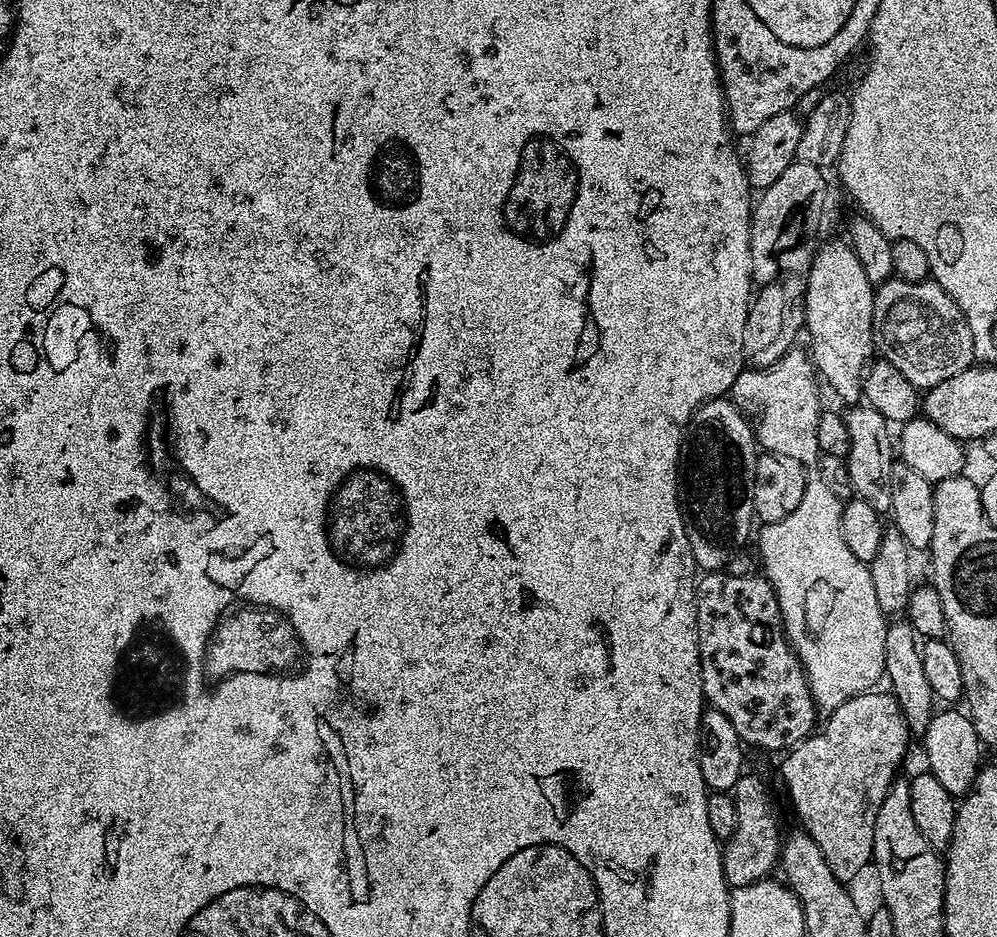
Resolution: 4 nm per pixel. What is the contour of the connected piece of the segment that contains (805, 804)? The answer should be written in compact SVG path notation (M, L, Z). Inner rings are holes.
M880 691L863 692L831 709L828 721L791 749L780 764L788 800L804 823L803 831L811 834L830 870L845 882L872 864L874 818L908 752L910 733L899 702L891 691Z

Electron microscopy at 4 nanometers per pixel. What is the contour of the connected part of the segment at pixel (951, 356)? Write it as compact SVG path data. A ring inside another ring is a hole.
M893 278L875 289L872 342L875 351L889 360L918 390L927 390L973 367L976 344L970 326L950 294L931 279L906 282Z

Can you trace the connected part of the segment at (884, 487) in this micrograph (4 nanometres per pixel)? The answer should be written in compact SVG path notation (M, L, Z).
M852 406L847 411L844 416L844 425L848 427L846 461L852 491L859 499L870 502L870 506L874 506L876 512L891 513L890 490L892 483L890 482L890 474L894 463L894 436L893 433L892 436L888 433L889 421L884 420L882 414L878 414L878 410L867 406Z

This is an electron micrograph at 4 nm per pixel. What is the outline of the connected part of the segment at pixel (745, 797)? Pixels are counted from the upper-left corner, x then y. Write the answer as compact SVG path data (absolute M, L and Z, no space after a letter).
M742 774L730 793L734 810L738 812L738 826L732 837L723 845L724 877L729 889L750 886L769 875L771 868L777 867L780 859L782 831L772 809L772 800L764 789L764 784L756 776Z

